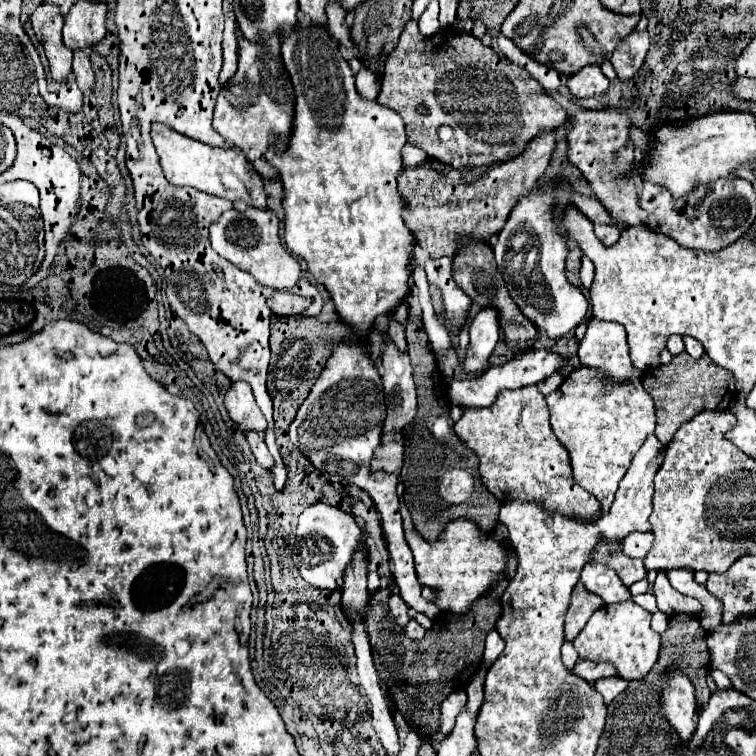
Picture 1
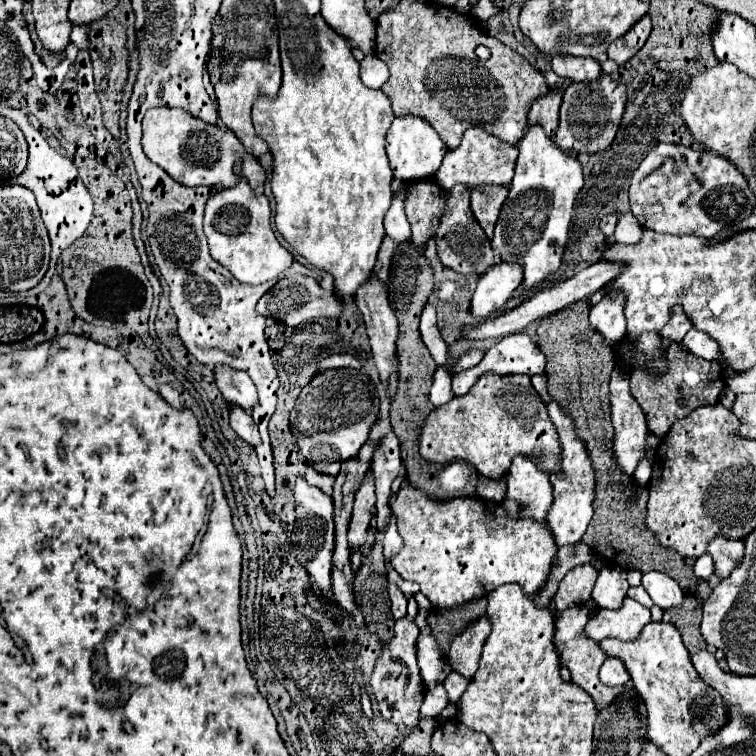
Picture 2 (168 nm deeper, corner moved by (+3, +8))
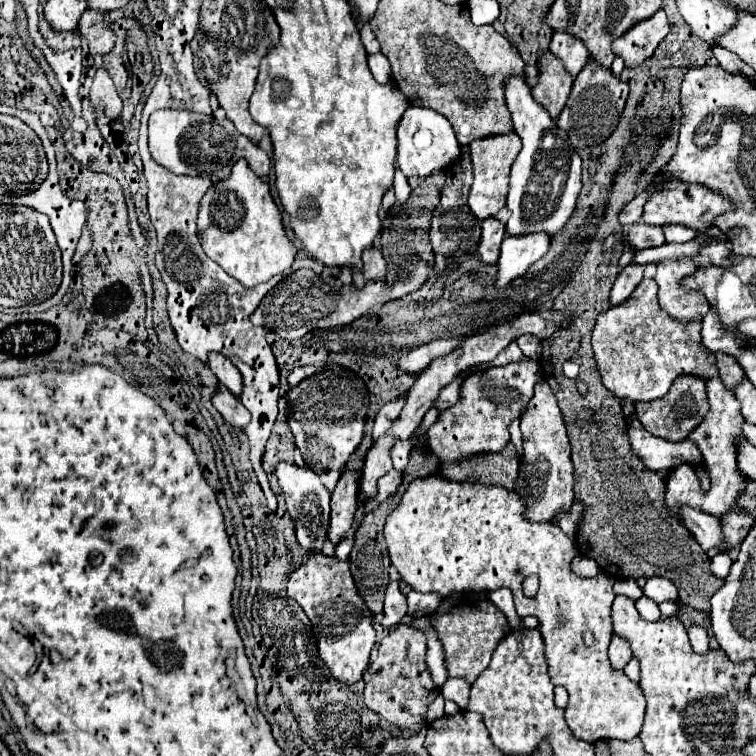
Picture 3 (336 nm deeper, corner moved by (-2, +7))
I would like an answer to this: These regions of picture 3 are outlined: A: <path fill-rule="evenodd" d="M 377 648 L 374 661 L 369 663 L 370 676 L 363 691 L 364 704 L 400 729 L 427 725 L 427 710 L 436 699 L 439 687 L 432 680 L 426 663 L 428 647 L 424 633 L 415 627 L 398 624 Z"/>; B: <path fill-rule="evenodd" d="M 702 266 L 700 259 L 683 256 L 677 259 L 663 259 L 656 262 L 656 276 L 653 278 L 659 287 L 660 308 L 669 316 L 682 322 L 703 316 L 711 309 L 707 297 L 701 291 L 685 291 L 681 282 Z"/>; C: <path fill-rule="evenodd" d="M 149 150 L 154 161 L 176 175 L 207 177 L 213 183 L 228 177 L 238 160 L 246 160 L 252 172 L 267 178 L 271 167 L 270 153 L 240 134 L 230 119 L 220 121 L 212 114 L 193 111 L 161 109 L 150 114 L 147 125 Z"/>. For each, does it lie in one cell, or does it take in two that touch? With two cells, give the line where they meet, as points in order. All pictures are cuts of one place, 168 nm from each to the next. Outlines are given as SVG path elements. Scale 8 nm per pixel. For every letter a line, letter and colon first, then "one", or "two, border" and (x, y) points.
A: one
B: one
C: one

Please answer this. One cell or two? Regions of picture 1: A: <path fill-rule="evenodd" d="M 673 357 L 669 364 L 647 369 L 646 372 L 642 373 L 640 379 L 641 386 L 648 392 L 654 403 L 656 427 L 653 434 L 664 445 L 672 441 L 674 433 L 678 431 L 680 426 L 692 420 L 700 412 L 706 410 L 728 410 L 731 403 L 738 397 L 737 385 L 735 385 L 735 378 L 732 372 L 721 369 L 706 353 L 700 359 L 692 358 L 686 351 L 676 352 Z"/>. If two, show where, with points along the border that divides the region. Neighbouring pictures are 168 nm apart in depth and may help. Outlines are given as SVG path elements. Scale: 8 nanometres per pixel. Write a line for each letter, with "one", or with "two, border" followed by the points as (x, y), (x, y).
A: one

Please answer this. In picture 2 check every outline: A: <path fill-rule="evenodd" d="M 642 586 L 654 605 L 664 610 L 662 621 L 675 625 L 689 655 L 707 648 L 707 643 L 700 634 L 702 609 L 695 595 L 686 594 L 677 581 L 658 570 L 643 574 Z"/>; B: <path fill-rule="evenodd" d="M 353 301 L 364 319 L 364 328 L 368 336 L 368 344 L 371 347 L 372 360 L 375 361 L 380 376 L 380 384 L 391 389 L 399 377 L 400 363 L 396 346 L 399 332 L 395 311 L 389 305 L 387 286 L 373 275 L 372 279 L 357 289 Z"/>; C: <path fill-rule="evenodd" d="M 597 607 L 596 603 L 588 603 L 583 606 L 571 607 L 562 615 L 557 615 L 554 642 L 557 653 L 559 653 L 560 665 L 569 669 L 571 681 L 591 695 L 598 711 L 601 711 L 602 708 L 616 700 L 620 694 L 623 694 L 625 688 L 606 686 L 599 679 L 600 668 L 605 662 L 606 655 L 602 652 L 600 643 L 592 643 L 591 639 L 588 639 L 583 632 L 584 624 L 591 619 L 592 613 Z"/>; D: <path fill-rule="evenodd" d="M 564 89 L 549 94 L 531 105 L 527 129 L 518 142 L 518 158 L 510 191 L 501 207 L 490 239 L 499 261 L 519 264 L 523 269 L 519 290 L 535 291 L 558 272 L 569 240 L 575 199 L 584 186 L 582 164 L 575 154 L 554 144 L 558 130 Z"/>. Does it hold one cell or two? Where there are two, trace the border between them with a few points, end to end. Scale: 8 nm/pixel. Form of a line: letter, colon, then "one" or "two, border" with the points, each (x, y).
A: two, border (688, 595), (681, 603), (664, 611)
B: one
C: one
D: two, border (527, 128), (538, 125), (552, 140)

